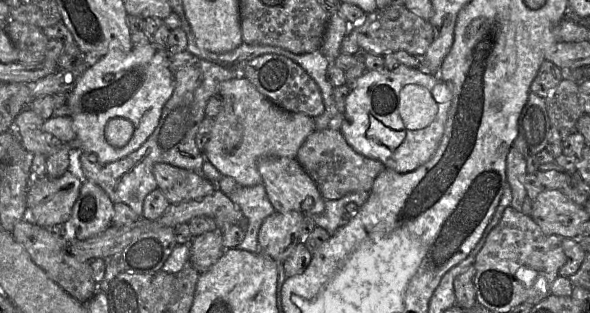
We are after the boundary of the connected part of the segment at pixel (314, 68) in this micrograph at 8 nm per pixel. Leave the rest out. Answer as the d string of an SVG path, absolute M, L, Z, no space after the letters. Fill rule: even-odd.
M278 47L278 49L284 51L284 56L299 64L319 86L325 110L320 116L314 118L314 124L316 130L328 129L330 120L338 113L333 99L334 87L328 80L329 59L320 50L306 54L295 54L281 47Z

